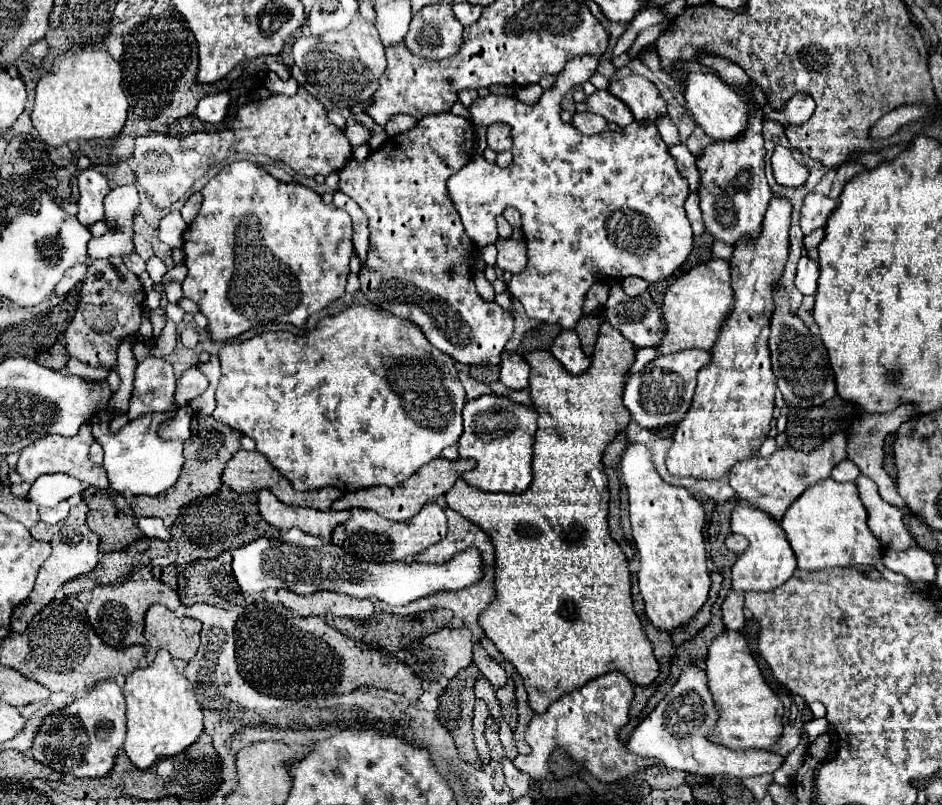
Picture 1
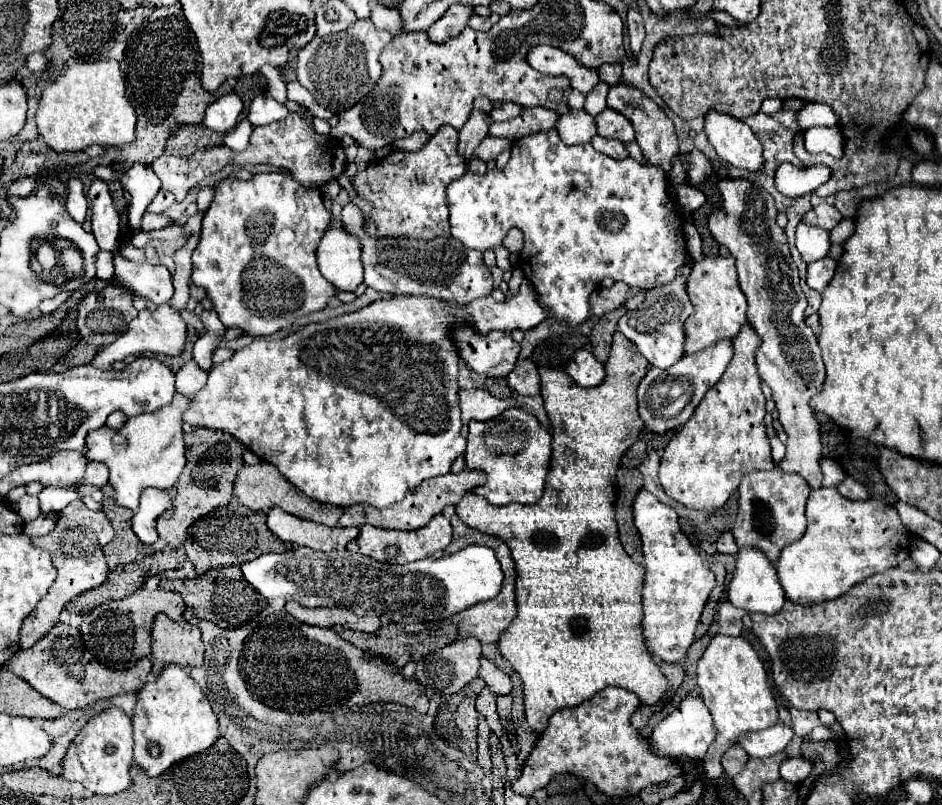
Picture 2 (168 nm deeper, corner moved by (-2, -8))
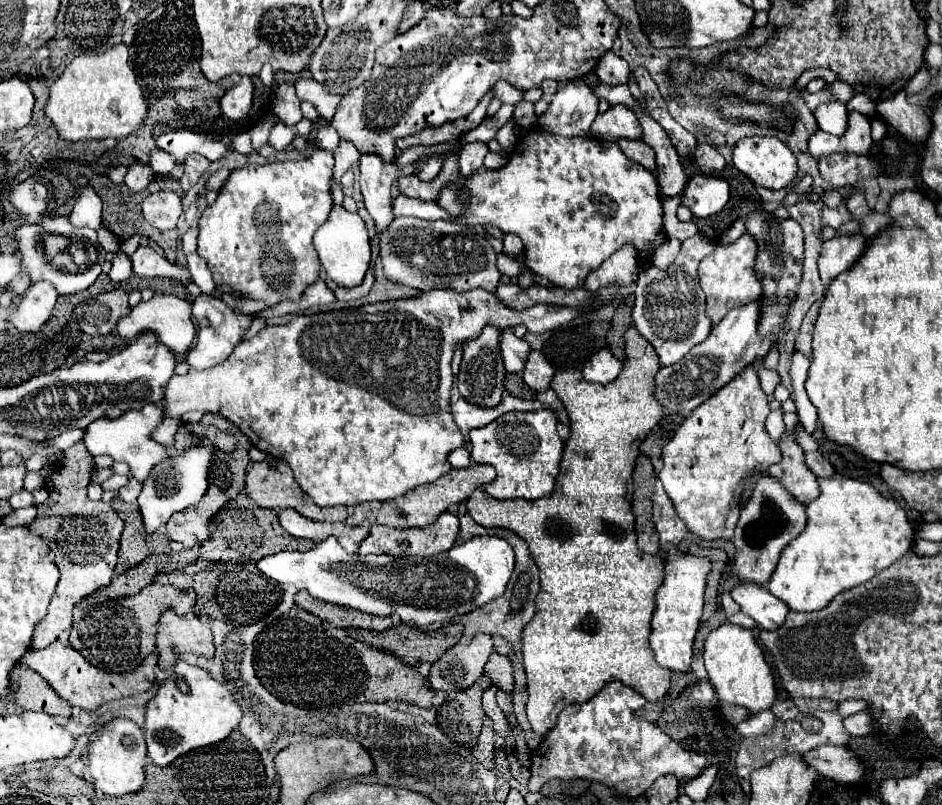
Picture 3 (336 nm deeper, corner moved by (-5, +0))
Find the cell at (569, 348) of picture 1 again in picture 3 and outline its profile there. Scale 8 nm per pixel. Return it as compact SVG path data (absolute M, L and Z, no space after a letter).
M598 349L582 367L584 379L590 383L610 383L618 377L622 363L610 353L610 349Z

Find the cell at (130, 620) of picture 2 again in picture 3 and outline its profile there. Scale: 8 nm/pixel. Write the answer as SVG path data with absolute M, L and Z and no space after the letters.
M154 581L134 597L122 597L118 601L104 601L102 605L94 605L94 613L98 617L94 617L92 623L88 621L88 617L72 623L70 645L78 649L92 665L104 671L132 671L144 661L146 655L156 651L156 623L162 611L174 609L176 615L184 615L192 611L194 603L194 589L176 589L172 585L160 585Z

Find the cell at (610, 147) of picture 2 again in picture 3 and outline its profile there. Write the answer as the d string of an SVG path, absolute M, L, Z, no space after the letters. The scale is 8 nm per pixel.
M622 139L622 141L616 141L616 143L618 143L618 147L622 149L622 153L624 153L626 157L630 157L632 161L640 163L640 165L646 167L648 171L654 171L654 169L656 169L654 151L652 151L646 143L642 143L640 139L638 139L638 141L626 141L626 139Z

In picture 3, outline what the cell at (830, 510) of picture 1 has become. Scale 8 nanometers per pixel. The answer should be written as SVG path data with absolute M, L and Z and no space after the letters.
M846 475L820 479L820 495L814 503L806 505L806 515L806 529L784 547L778 567L768 581L770 593L782 599L792 611L818 611L826 607L838 593L866 583L878 571L886 569L898 557L906 555L912 549L914 531L906 519L904 509L894 499L882 497L872 485Z

